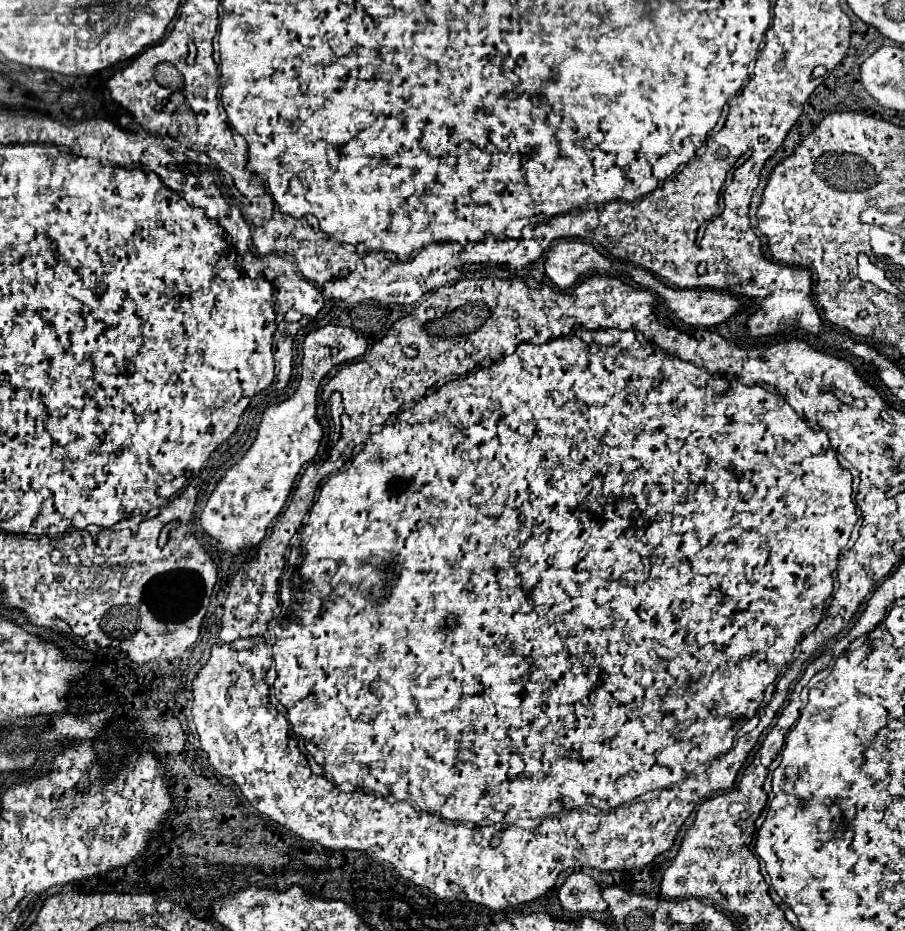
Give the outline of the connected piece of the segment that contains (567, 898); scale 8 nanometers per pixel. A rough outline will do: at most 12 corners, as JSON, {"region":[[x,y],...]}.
{"region":[[572,873],[558,891],[566,911],[606,911],[596,881]]}

